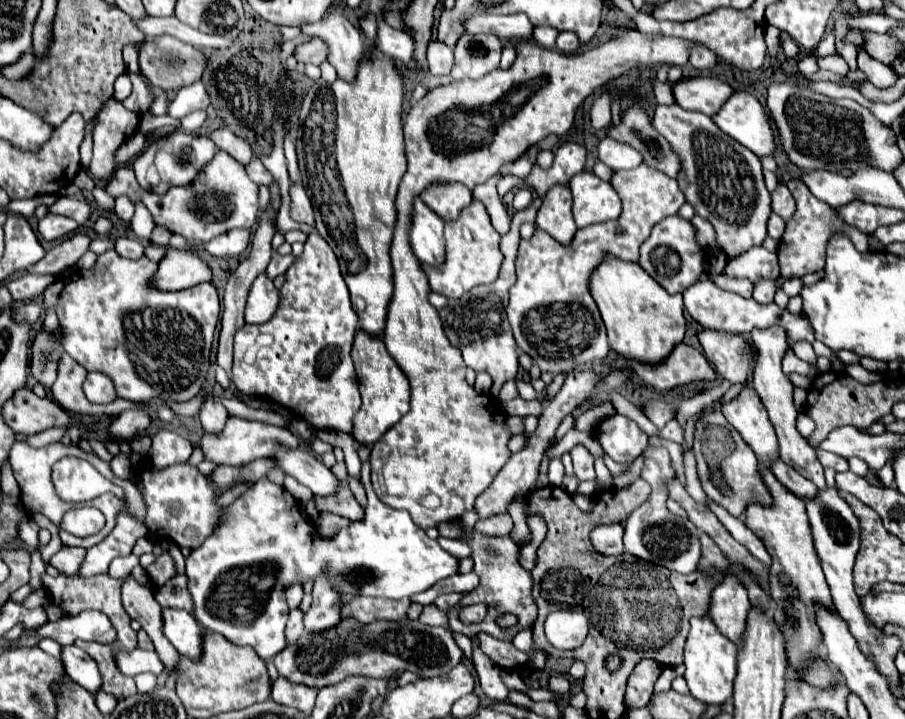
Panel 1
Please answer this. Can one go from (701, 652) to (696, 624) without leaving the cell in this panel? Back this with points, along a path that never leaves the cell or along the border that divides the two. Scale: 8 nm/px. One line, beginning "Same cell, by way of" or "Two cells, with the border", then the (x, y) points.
Same cell, by way of (699, 638)

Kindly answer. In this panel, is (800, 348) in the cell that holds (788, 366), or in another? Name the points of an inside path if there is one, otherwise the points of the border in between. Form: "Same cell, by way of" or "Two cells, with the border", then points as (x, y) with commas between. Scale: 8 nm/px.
Two cells, with the border (791, 347), (799, 359), (806, 361), (811, 367), (814, 367), (816, 376)

